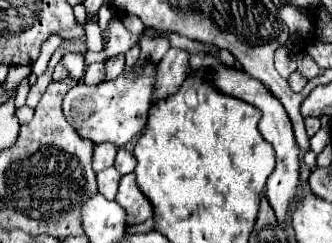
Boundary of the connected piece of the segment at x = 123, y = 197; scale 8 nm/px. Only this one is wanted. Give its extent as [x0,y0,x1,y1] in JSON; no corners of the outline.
[116,174,154,224]

